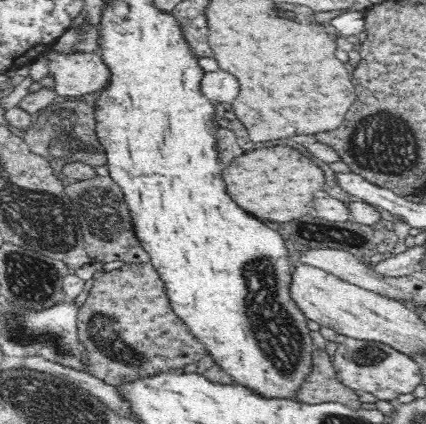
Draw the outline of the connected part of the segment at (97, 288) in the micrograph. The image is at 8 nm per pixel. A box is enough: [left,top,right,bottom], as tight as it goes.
[77,263,208,386]

